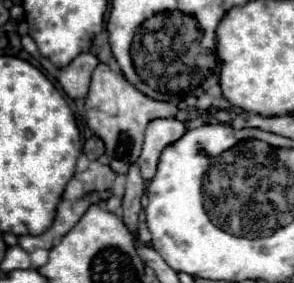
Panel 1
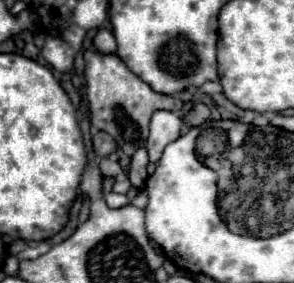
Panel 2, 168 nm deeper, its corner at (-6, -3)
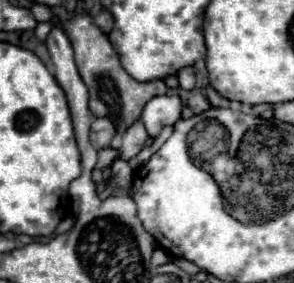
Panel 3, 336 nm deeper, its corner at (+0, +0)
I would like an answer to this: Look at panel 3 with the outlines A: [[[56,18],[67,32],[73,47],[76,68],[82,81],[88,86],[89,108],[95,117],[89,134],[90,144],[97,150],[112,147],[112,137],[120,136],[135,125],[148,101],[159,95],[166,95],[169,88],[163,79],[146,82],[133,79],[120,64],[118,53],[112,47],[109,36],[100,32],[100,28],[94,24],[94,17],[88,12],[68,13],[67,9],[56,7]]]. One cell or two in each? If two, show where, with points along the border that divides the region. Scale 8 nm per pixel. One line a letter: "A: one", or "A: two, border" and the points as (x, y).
A: two, border (95, 118), (108, 118), (112, 122), (117, 134)

